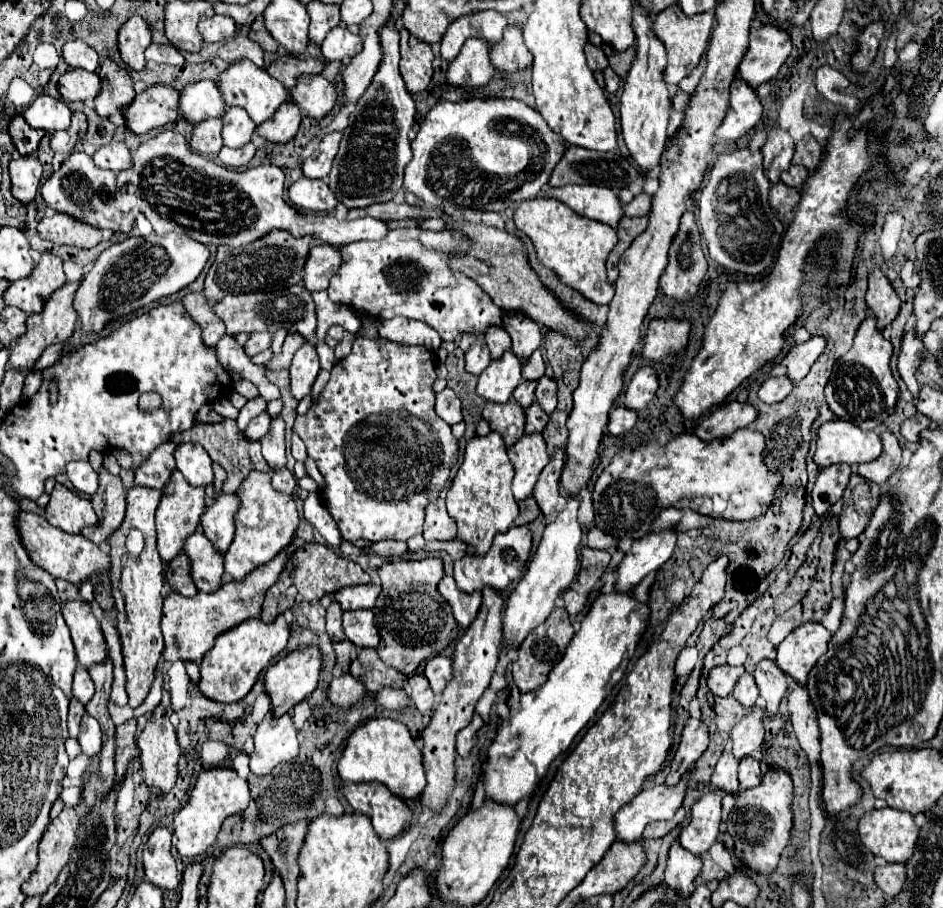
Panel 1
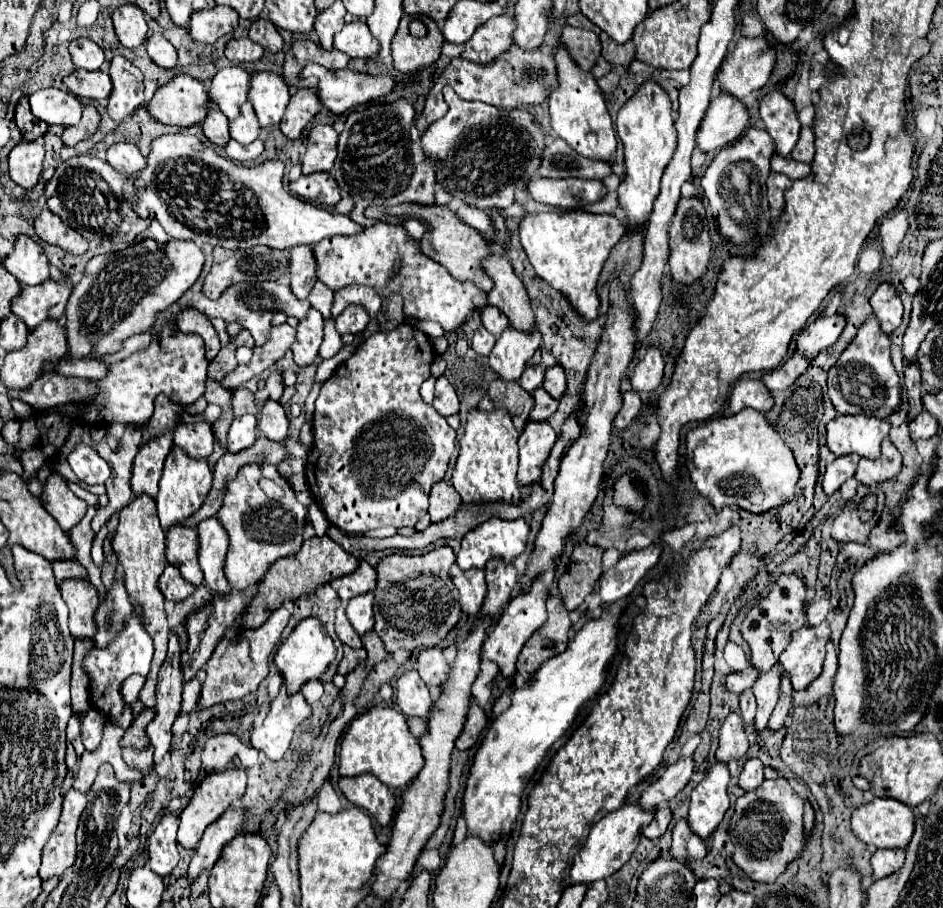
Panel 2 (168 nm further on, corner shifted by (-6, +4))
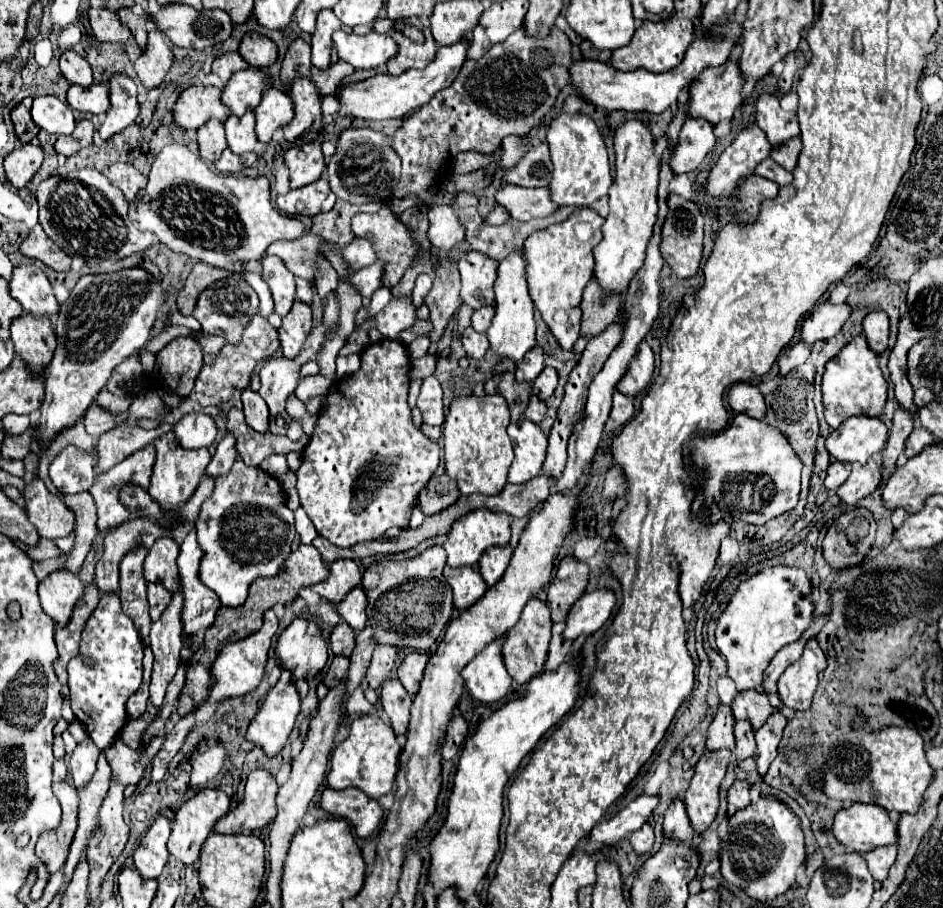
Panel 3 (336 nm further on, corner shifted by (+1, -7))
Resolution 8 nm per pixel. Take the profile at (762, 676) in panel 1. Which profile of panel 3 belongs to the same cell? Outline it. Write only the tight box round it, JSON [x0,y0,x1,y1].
[756,707,788,775]

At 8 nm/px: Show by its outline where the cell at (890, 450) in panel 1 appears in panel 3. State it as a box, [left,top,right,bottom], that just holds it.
[838,459,882,505]

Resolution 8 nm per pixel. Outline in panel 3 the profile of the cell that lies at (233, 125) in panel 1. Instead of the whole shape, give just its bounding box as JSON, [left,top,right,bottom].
[224,111,256,153]

